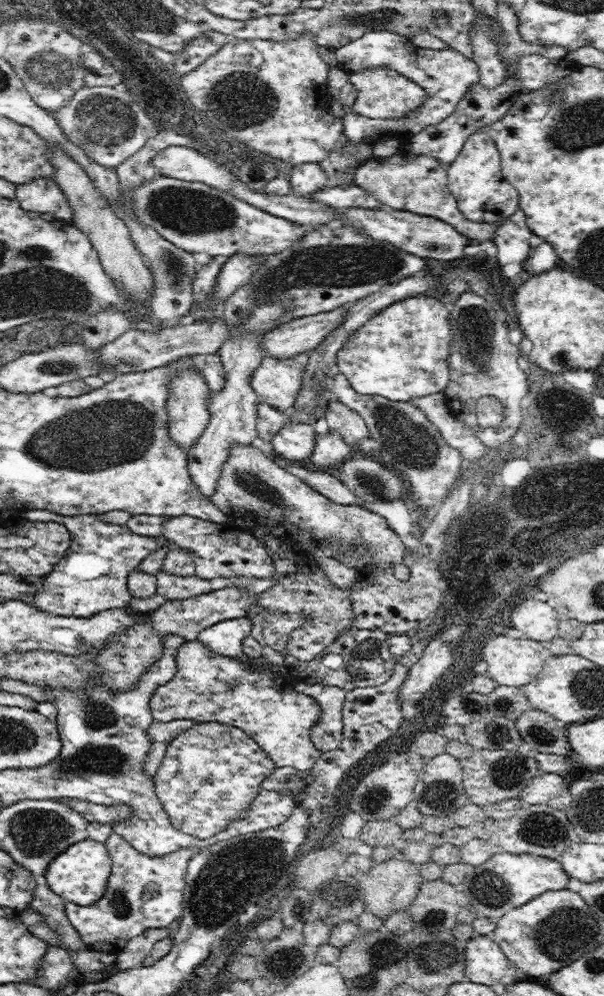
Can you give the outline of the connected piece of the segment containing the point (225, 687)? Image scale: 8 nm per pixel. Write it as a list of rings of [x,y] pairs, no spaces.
[[[196,639],[186,641],[176,654],[176,674],[166,684],[159,686],[150,699],[154,721],[170,722],[178,719],[190,719],[198,722],[220,722],[241,728],[251,736],[260,748],[276,763],[277,767],[292,767],[299,771],[311,769],[321,755],[311,739],[311,728],[319,719],[321,706],[307,694],[294,688],[295,680],[276,673],[268,673],[259,667],[250,669],[241,660],[217,654],[206,644]]]

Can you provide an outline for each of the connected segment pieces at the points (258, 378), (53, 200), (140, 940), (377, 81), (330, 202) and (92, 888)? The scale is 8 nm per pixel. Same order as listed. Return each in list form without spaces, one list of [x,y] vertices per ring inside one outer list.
[[[309,351],[288,359],[274,359],[266,355],[251,379],[258,402],[269,404],[279,412],[286,412],[294,406],[309,358]]]
[[[36,178],[24,184],[17,184],[15,198],[26,211],[40,214],[54,214],[54,218],[72,222],[72,207],[68,204],[63,190],[53,180]]]
[[[149,928],[142,934],[135,936],[127,942],[127,945],[117,953],[117,968],[120,970],[131,969],[134,966],[141,966],[146,956],[156,942],[168,938],[172,933],[166,928]]]
[[[362,68],[360,71],[349,72],[349,81],[357,92],[351,109],[368,118],[404,118],[426,100],[424,88],[391,68]]]
[[[327,184],[324,188],[313,192],[311,197],[339,211],[354,207],[376,209],[380,206],[380,202],[376,200],[376,197],[371,192],[354,184],[333,187]]]
[[[88,838],[74,844],[59,856],[56,856],[48,864],[44,877],[50,890],[65,901],[70,901],[80,906],[88,906],[102,898],[106,891],[110,874],[111,859],[105,844]]]

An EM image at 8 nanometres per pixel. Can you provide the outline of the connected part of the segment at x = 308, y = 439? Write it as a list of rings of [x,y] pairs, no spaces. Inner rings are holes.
[[[290,422],[279,432],[272,435],[273,452],[288,461],[298,464],[308,464],[315,445],[316,432],[311,424],[296,424]]]

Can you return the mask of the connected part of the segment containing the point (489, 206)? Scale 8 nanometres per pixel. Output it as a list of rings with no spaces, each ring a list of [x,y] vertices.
[[[487,125],[468,137],[460,154],[448,166],[447,181],[450,192],[456,197],[457,207],[468,220],[503,221],[519,207],[518,191],[502,174],[501,156],[494,139],[488,134]]]

